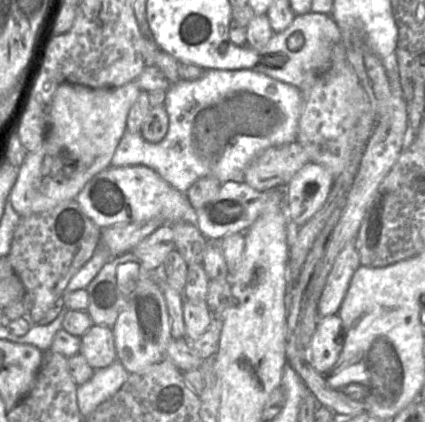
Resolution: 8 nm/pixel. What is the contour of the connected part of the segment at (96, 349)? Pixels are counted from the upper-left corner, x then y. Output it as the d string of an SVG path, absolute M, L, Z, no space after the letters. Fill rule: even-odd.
M93 325L81 337L80 354L94 369L102 369L117 359L112 327Z

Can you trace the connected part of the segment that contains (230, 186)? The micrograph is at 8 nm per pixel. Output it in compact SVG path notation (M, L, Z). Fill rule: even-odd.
M244 181L226 182L208 204L196 211L198 228L208 240L221 240L227 235L245 232L265 210L268 196L268 190L256 190Z

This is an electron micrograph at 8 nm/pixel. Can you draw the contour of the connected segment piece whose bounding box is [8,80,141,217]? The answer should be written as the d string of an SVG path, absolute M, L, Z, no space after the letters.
M137 80L116 89L93 89L80 84L62 83L54 93L49 116L49 128L41 145L29 153L19 168L9 201L21 216L50 210L61 202L73 200L98 173L108 168L126 132L129 111L141 92Z

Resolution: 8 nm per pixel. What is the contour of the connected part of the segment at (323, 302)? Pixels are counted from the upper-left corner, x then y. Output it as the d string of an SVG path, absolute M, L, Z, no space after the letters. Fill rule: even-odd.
M355 238L338 252L318 302L320 317L337 314L355 271L361 266Z

